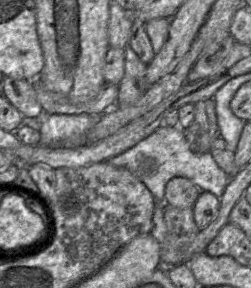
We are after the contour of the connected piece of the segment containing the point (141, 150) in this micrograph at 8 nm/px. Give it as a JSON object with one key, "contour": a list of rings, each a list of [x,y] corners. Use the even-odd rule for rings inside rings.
{"contour":[[[162,124],[148,137],[141,140],[127,151],[116,155],[109,160],[110,164],[129,170],[144,183],[157,202],[164,203],[165,187],[167,182],[174,177],[185,177],[191,180],[201,191],[207,191],[221,198],[230,176],[222,170],[210,152],[196,153],[191,150],[186,139],[185,131],[179,126],[167,126]],[[153,158],[156,162],[154,172],[143,171],[143,161]]]}

